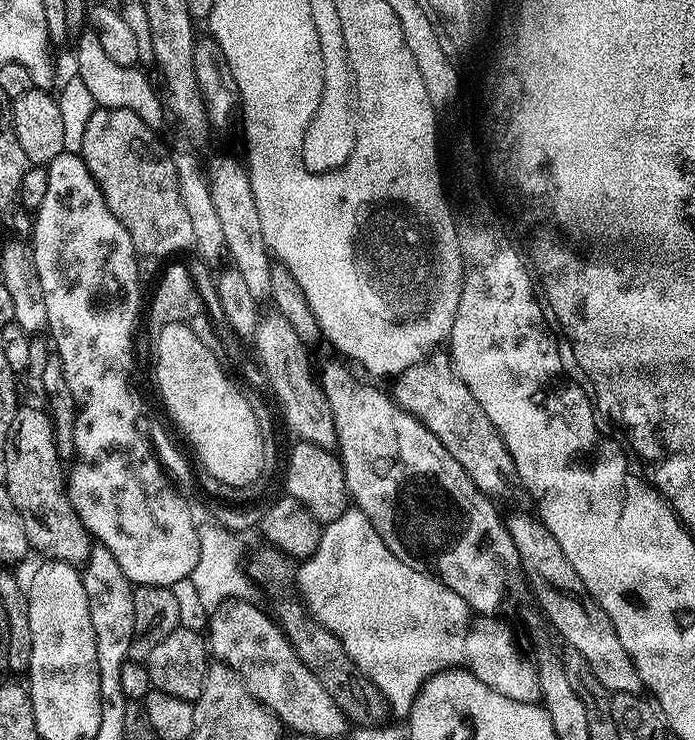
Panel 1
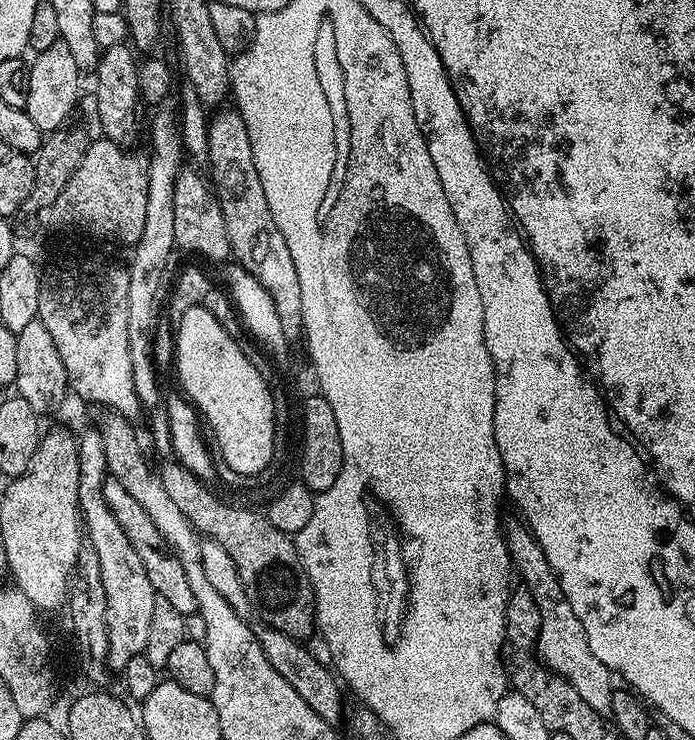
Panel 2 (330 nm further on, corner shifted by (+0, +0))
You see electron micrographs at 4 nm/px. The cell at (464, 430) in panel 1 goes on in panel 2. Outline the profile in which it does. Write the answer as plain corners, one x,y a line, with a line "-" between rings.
515,518
503,525
504,541
508,547
508,557
512,560
515,575
524,579
523,587
534,598
540,615
540,633
536,639
535,655
541,665
548,668
553,677
564,680
585,700
586,706
605,718
612,715
612,693
614,691
614,673
598,658
594,658
594,650
590,650
590,642
586,642
586,630
582,630
582,622
578,622
578,614
574,614
570,602
566,602
566,594
562,594
562,586
546,558
542,554
542,546
534,538
523,519

